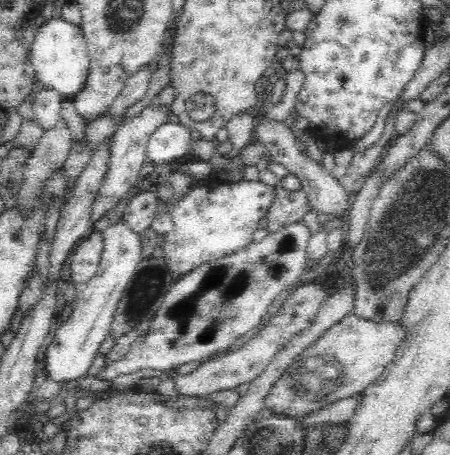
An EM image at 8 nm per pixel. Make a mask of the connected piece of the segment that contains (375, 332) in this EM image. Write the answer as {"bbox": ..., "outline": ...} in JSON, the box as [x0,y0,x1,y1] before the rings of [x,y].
{"bbox":[263,314,402,426],"outline":[[[351,314],[344,320],[332,325],[312,346],[303,350],[284,374],[272,385],[270,392],[265,396],[263,412],[266,416],[285,418],[303,426],[311,416],[332,406],[339,400],[354,396],[356,392],[365,388],[382,374],[382,370],[392,357],[394,346],[402,340],[402,331],[398,331],[396,323],[372,322],[362,320]]]}

